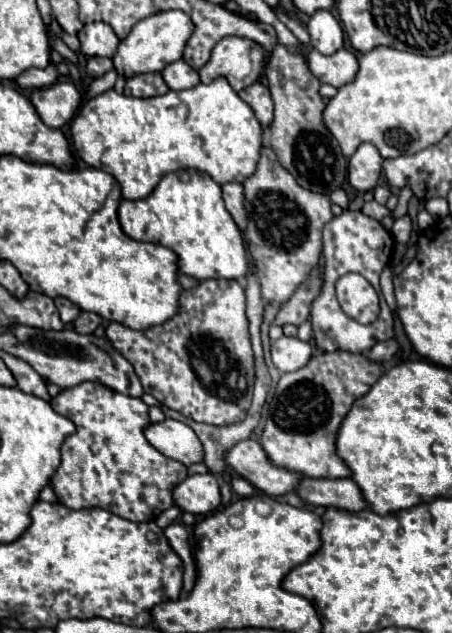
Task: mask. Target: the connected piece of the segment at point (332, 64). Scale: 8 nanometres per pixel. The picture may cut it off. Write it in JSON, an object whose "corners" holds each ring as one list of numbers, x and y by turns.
{"corners":[[317,50,309,52,309,70,323,82,335,88,353,82,357,76,357,54,351,50,337,50,331,56,325,56]]}

